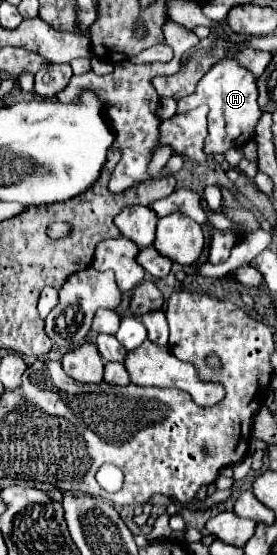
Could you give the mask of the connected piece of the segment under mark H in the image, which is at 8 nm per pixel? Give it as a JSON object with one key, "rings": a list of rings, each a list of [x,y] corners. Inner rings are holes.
{"rings":[[[233,57],[221,59],[215,63],[197,83],[195,93],[189,97],[183,97],[177,101],[177,113],[185,113],[189,109],[195,109],[199,105],[209,107],[209,135],[205,139],[205,153],[225,153],[231,147],[245,145],[245,141],[251,141],[255,137],[257,121],[261,119],[261,109],[257,105],[257,85],[253,73],[245,69],[243,65],[237,65]]]}

